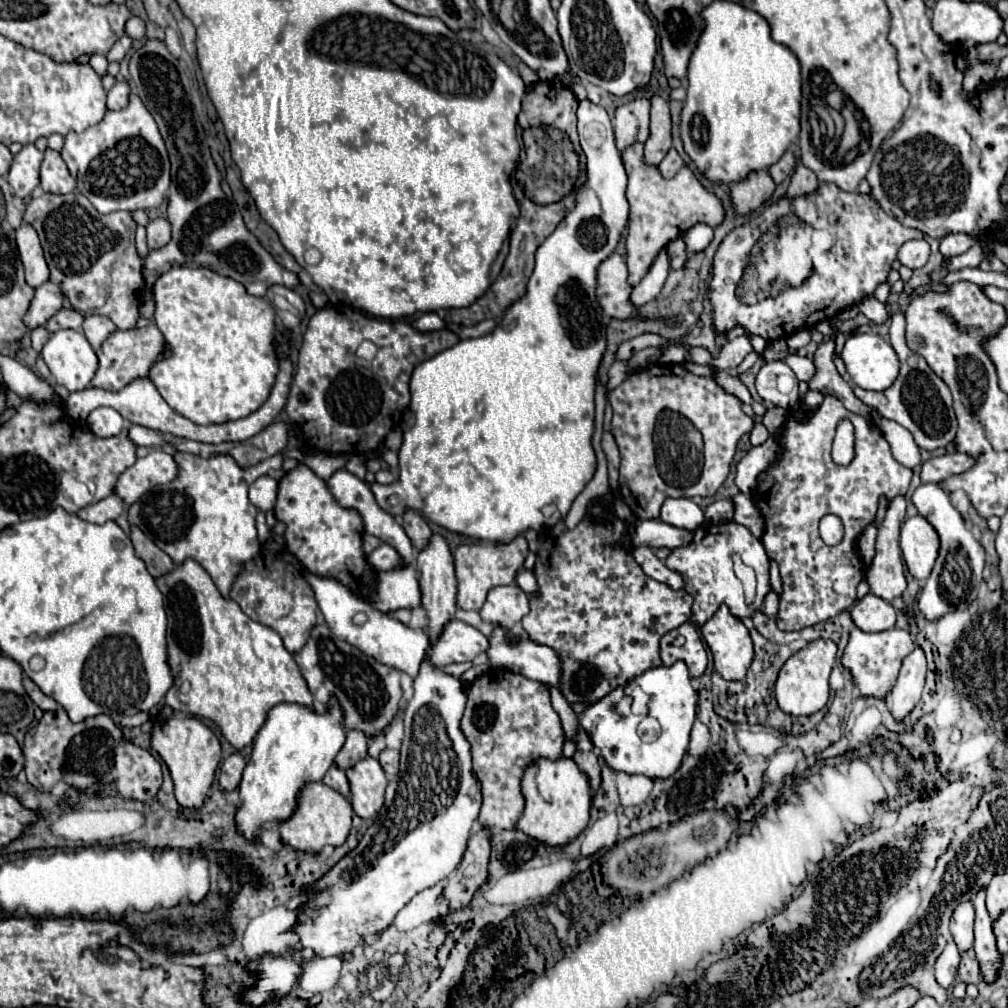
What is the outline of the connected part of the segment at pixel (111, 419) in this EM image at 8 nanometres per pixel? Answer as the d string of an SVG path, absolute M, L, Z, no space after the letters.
M97 407L89 413L87 423L97 437L115 437L125 429L125 419L111 407Z

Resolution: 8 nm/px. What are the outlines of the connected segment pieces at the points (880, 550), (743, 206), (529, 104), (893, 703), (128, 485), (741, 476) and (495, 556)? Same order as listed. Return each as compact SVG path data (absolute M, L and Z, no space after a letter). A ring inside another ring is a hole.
M893 497L889 501L889 507L887 507L887 515L879 527L879 533L877 533L877 553L875 553L875 559L873 563L869 565L867 573L865 573L865 581L869 583L869 591L885 601L893 601L895 597L899 597L905 587L907 587L907 581L905 581L905 571L903 571L903 559L901 559L901 547L899 547L899 529L901 529L901 523L905 519L905 497Z
M767 171L751 173L745 181L733 183L729 187L731 205L737 215L749 215L751 211L759 209L765 201L771 199L775 191L775 183Z
M541 81L527 91L517 123L522 129L539 125L555 127L567 133L569 141L573 139L573 145L577 145L579 149L577 129L575 129L575 121L577 121L575 109L577 109L577 99L573 97L573 93L571 93L571 99L563 99L555 93L555 89L549 83Z
M915 647L915 651L903 659L897 683L887 699L887 709L891 711L895 721L903 721L919 703L925 685L925 673L927 673L925 655L919 647Z
M149 449L145 457L139 457L117 481L115 493L125 501L125 505L135 503L155 485L171 483L179 475L179 465L175 465L173 455L157 449Z
M769 437L763 445L751 447L745 457L737 463L737 475L735 475L735 485L739 487L741 493L749 495L755 485L757 485L757 475L763 473L771 461L775 461L779 455L779 443L777 437Z
M517 535L509 545L497 543L475 543L475 545L459 545L455 551L455 575L459 581L457 605L465 611L479 611L485 603L487 591L497 585L511 585L517 573L523 569L523 561L527 559L529 547L525 535Z

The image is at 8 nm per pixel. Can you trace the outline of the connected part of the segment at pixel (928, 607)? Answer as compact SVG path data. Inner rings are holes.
M921 485L919 491L921 491L919 495L915 491L913 497L911 497L913 505L919 509L919 513L923 517L929 519L929 523L939 533L941 549L939 549L939 557L935 561L935 567L933 567L933 571L931 571L925 587L919 593L917 607L919 607L919 613L927 621L937 621L945 613L951 613L955 609L967 609L971 605L971 601L975 601L979 585L983 581L985 551L983 551L981 543L971 535L971 531L965 527L963 517L951 505L951 499L949 499L949 495L943 489L939 489L939 487L927 487L927 491L925 491L923 485Z

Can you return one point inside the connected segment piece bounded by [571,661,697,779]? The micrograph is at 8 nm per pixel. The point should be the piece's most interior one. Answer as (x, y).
(611, 726)

